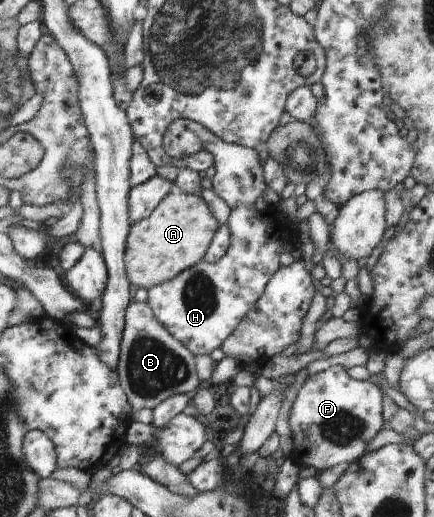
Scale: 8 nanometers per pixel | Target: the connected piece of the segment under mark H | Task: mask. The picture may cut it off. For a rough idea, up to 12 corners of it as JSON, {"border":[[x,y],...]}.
{"border":[[171,121],[169,157],[213,155],[231,238],[147,291],[195,357],[219,348],[280,268],[295,221],[263,199],[257,149]]}

